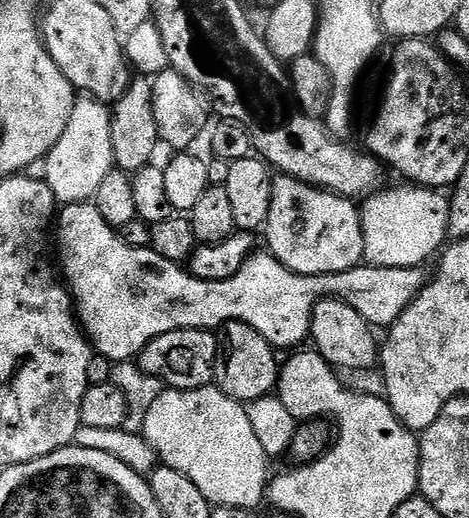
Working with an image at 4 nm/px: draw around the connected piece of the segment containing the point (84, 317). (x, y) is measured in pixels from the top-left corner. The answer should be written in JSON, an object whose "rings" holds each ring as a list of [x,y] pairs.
{"rings":[[[91,201],[66,204],[57,215],[57,235],[58,231],[59,259],[63,262],[61,275],[77,308],[77,318],[82,330],[92,348],[115,365],[125,362],[126,359],[134,360],[149,341],[165,333],[211,331],[221,329],[227,323],[237,322],[257,329],[257,333],[261,333],[261,337],[265,337],[265,341],[269,341],[276,349],[299,349],[308,342],[313,309],[322,299],[345,301],[345,305],[353,305],[353,309],[357,309],[357,313],[361,313],[361,317],[365,317],[365,321],[372,328],[390,329],[401,317],[401,313],[409,309],[409,305],[421,293],[429,278],[428,272],[423,272],[422,266],[360,265],[336,275],[298,275],[281,265],[281,261],[277,261],[270,253],[256,253],[248,257],[245,265],[241,265],[241,269],[233,277],[225,281],[201,281],[193,277],[190,270],[161,257],[150,247],[130,247],[117,234],[116,228],[106,223]]]}

